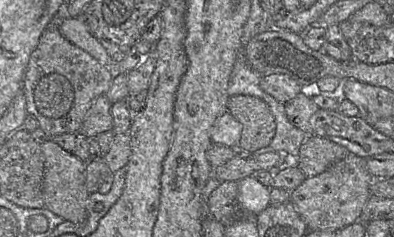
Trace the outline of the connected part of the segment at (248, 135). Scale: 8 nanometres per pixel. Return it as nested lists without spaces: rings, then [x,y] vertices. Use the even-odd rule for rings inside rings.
[[[251,95],[231,96],[227,111],[242,125],[239,151],[255,152],[270,147],[276,121],[266,102]]]

